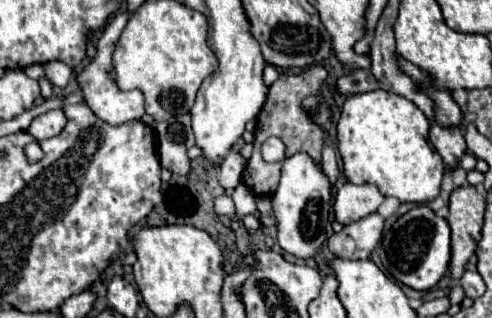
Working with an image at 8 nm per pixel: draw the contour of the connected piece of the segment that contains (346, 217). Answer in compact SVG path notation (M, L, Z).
M346 182L336 194L334 216L340 224L346 226L376 212L382 202L384 202L384 196L374 184L356 186L352 182Z

